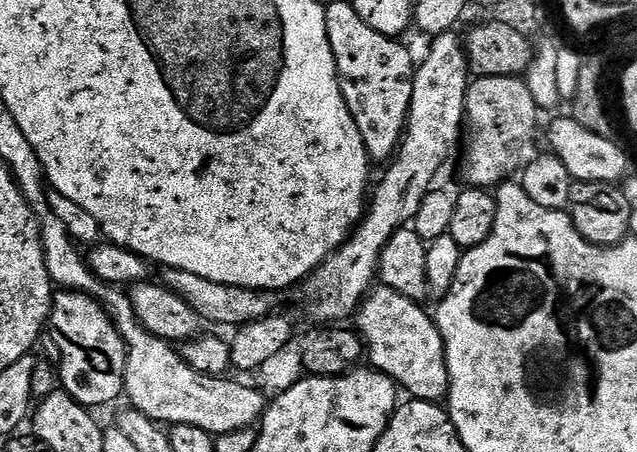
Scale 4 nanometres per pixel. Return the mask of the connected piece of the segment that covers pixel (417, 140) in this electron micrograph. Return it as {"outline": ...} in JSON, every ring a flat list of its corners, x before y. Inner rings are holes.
{"outline":[[446,31,444,35,436,35,430,40,431,48,427,56,415,69,415,80,413,81,413,97,407,114,407,126,403,138,399,144,399,150,386,164,387,172,379,183,379,188,374,188,369,199,369,206,358,227,354,228,353,234,348,238,339,250,324,261,318,269,311,272,302,284,303,303,307,306,307,315,315,325,335,325,338,319,347,319,356,314,360,303,367,297,367,292,372,290,379,273,379,258,385,249,385,245,404,225,410,224,415,218,421,201,427,192,436,186,435,178,439,170,447,163,451,155,451,149,465,127,465,116,467,114,467,88,469,86,469,64,467,62,467,49,462,38,458,39,455,31]]}

